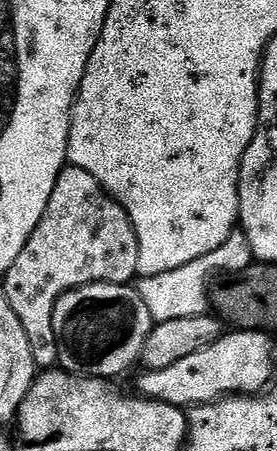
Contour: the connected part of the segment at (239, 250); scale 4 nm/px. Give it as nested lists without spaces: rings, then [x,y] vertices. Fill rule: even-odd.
[[[236,230],[212,254],[204,254],[204,258],[196,258],[196,262],[188,262],[188,266],[180,266],[176,270],[168,270],[168,274],[144,276],[137,281],[136,287],[140,298],[144,298],[144,306],[148,306],[148,314],[152,314],[155,324],[176,322],[176,318],[196,318],[205,316],[211,311],[210,290],[217,272],[233,274],[249,268],[254,255],[248,246],[248,238]]]

